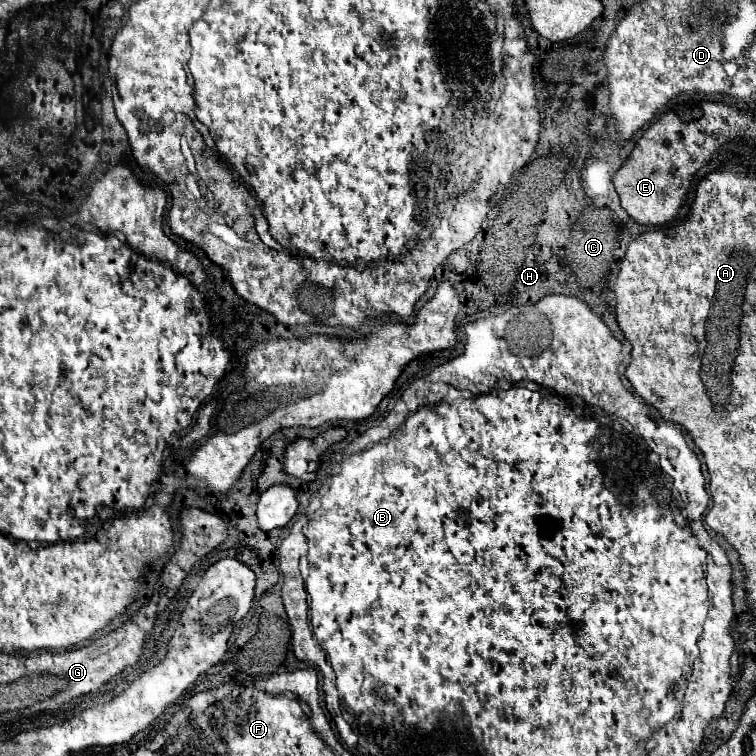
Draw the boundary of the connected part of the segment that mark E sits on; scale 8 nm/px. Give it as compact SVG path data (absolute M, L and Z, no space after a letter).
M703 102L701 112L703 114L691 122L683 122L675 112L661 114L661 118L643 132L629 160L613 176L621 206L635 222L645 226L659 226L671 222L677 216L691 188L693 176L717 154L717 150L725 142L739 136L741 140L745 140L747 116L737 108Z

